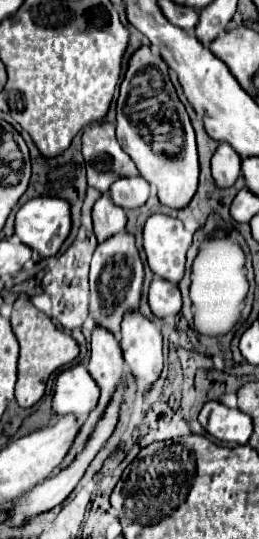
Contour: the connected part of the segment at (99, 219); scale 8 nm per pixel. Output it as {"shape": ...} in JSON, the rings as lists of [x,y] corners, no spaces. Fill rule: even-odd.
{"shape":[[[103,193],[95,205],[93,205],[93,229],[99,241],[105,241],[107,237],[125,231],[127,215],[123,207],[115,207],[115,203],[109,199],[109,193]]]}

